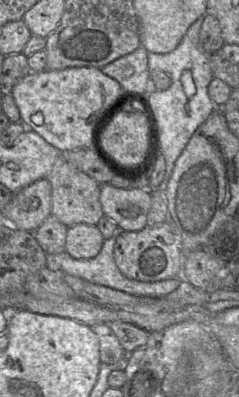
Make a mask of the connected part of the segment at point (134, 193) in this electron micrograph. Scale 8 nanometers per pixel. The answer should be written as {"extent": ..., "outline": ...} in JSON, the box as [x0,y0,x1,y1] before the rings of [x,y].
{"extent":[100,184,151,231],"outline":[[[100,184],[100,203],[104,215],[111,218],[122,231],[139,231],[147,226],[147,215],[151,208],[151,193],[145,187],[117,188]]]}

